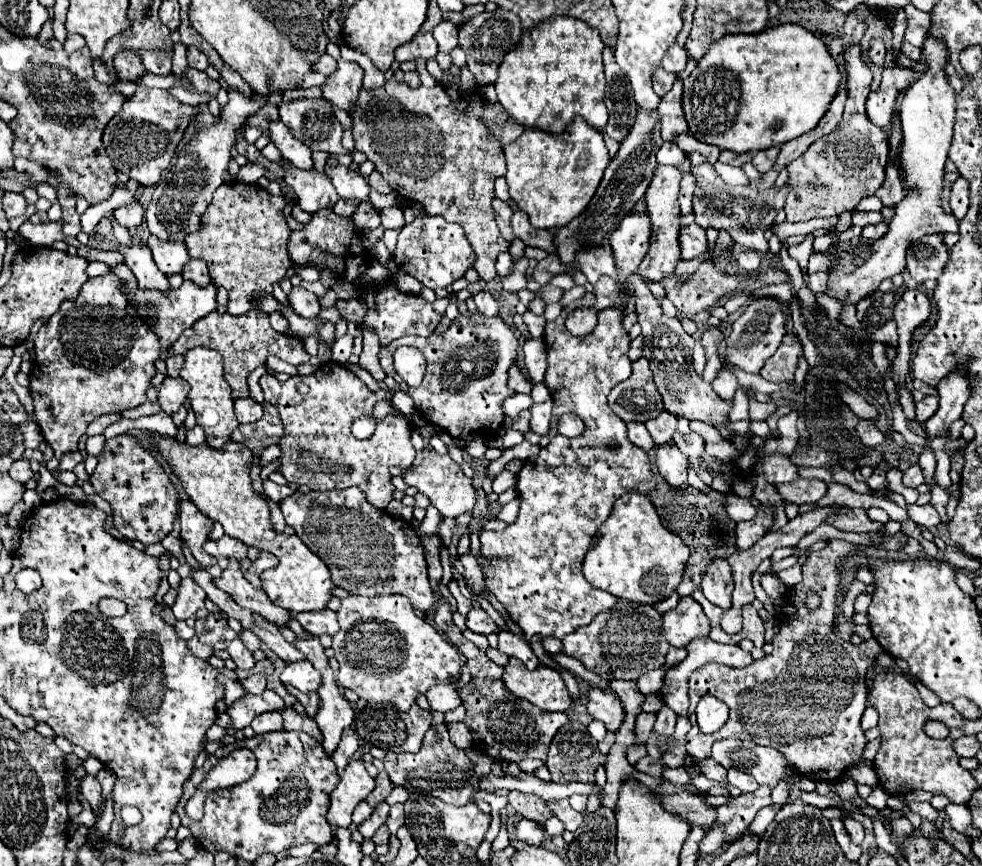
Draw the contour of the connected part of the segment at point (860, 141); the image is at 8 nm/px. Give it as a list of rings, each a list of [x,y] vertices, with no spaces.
[[[848,44],[844,50],[844,60],[848,72],[848,100],[836,132],[822,136],[798,160],[788,164],[786,184],[790,192],[786,196],[784,210],[790,222],[840,216],[846,210],[854,210],[862,198],[872,196],[884,184],[888,166],[888,136],[864,116],[872,72],[862,60],[860,44]]]

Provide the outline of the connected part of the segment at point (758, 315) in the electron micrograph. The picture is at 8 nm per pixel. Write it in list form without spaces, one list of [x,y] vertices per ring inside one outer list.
[[[762,298],[762,300],[752,300],[750,306],[742,312],[742,316],[732,324],[730,336],[726,338],[728,350],[726,350],[726,360],[732,366],[738,366],[744,372],[758,374],[764,366],[764,362],[776,352],[784,338],[784,314],[778,308],[778,302],[772,298]]]

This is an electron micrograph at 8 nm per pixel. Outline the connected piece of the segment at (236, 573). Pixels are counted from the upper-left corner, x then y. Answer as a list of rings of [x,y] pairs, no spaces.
[[[230,560],[228,566],[222,570],[220,578],[212,580],[220,590],[224,590],[226,594],[230,594],[234,598],[236,604],[240,604],[242,608],[248,608],[252,612],[260,612],[260,616],[264,616],[266,620],[270,620],[276,626],[284,626],[288,622],[290,612],[276,606],[268,594],[262,588],[254,588],[244,576],[242,570],[238,566],[238,560]]]

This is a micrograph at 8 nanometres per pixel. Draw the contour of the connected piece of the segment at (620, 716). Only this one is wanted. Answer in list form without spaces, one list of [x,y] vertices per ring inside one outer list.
[[[592,688],[590,694],[588,694],[588,714],[594,718],[594,720],[600,720],[604,722],[604,726],[610,730],[610,732],[618,732],[618,728],[622,726],[624,722],[624,706],[620,702],[620,698],[612,692],[612,690],[598,690],[598,688]]]

